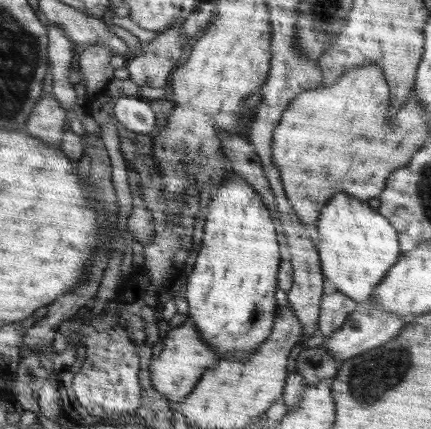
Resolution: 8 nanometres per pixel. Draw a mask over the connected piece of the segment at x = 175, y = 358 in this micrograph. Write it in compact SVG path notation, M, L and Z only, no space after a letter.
M187 316L186 321L178 327L169 329L162 337L163 350L157 359L151 360L150 375L156 391L163 396L166 404L175 405L181 402L199 382L202 374L221 359L217 352L204 343L196 330L194 320Z

